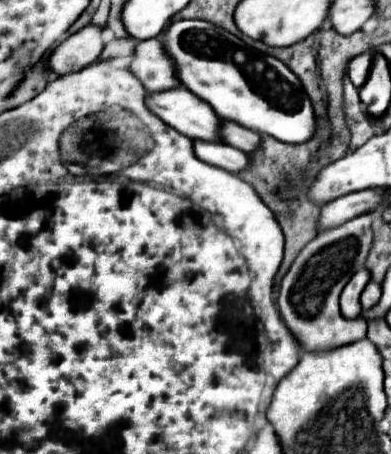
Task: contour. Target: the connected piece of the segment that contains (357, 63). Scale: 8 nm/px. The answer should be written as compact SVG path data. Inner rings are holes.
M359 54L357 58L351 58L347 64L347 76L349 80L359 88L367 74L369 74L369 66L371 66L371 54Z

